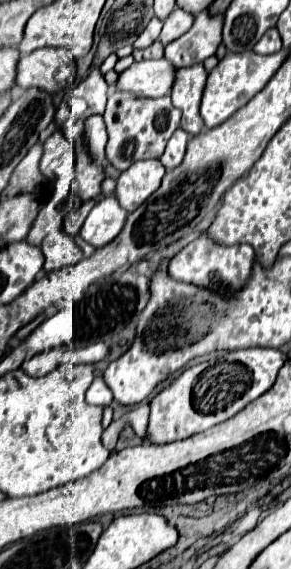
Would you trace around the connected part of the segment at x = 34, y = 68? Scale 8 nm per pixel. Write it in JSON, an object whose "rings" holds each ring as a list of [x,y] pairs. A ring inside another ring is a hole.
{"rings":[[[36,49],[30,55],[20,55],[18,61],[18,71],[16,71],[16,85],[20,89],[28,89],[28,87],[42,87],[44,91],[58,91],[66,85],[72,85],[76,77],[76,65],[74,65],[74,57],[68,49]],[[62,65],[68,65],[72,69],[70,77],[66,81],[58,81],[56,73]]]}

